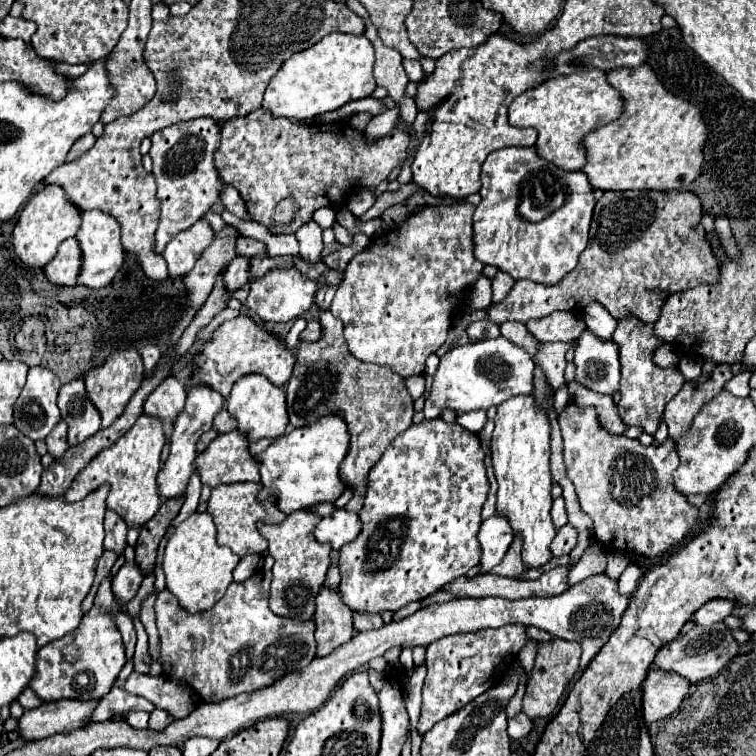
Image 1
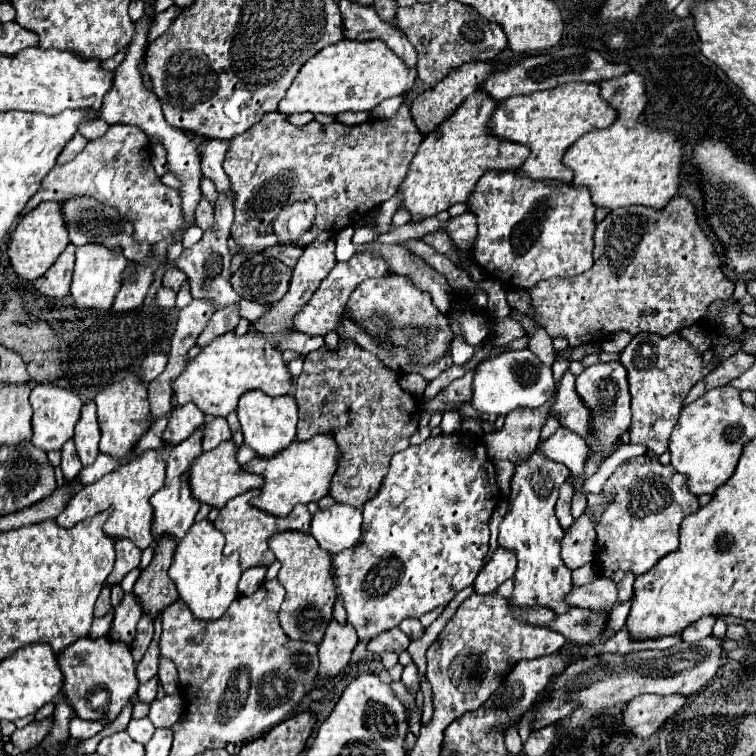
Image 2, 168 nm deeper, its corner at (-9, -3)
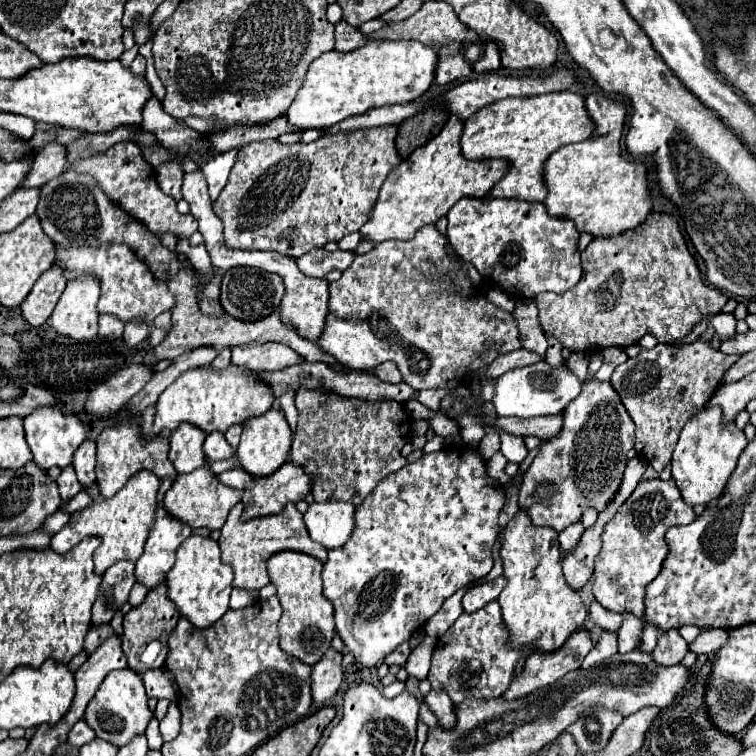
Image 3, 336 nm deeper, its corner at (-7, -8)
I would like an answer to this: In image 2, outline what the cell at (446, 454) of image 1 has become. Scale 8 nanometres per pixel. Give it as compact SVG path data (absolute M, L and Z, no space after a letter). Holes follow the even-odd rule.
M440 434L436 438L428 438L420 446L410 446L404 452L394 454L394 460L390 462L390 470L388 470L378 494L372 500L368 500L366 506L362 508L364 522L362 522L360 540L356 542L356 546L338 552L334 556L334 560L332 560L332 574L336 578L336 588L338 588L340 596L342 596L344 608L348 612L348 624L354 626L354 630L358 634L358 640L362 640L362 642L370 642L374 636L400 626L400 622L404 618L420 618L422 614L434 610L436 606L448 604L462 588L472 586L474 578L482 570L484 556L488 552L488 538L490 538L488 522L490 522L490 516L492 516L492 512L494 512L494 508L498 506L498 500L500 500L498 498L500 488L496 484L496 468L492 468L492 462L488 462L488 458L484 458L484 456L480 456L480 458L476 458L474 454L470 456L470 450L466 450L464 444L458 444L458 448L448 448L448 446L452 446L452 444L448 444L448 436Z

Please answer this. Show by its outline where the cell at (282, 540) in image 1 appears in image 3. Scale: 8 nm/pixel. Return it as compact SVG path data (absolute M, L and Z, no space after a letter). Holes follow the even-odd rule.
M278 551L268 559L270 583L276 587L276 595L282 605L282 617L278 623L280 647L300 661L314 665L328 651L334 635L334 607L322 595L322 563L312 555L300 551Z

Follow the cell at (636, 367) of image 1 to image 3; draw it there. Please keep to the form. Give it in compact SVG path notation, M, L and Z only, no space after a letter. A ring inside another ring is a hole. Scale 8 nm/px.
M700 339L686 345L656 345L630 357L618 365L610 377L612 387L618 391L626 411L636 423L636 445L640 457L648 461L658 473L670 463L674 445L684 423L708 403L716 391L724 371L736 363L736 355L714 351L708 341Z

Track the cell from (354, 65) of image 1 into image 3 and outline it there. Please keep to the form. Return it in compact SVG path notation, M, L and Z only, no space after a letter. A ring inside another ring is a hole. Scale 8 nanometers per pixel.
M372 41L352 53L332 49L310 65L286 119L300 129L332 127L374 107L410 103L432 85L434 69L436 53L416 41Z

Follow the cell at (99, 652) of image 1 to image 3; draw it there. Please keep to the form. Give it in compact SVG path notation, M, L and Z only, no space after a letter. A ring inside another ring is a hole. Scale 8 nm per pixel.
M128 667L110 671L110 675L106 675L96 695L88 703L86 715L84 715L86 723L96 731L96 737L108 743L114 743L118 747L126 745L134 735L144 733L150 717L152 717L152 711L148 709L148 697L144 691L142 677Z

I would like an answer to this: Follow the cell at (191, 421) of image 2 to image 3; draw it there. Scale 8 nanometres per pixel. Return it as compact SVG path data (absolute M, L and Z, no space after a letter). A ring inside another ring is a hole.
M180 423L180 429L172 431L168 459L172 461L178 473L190 473L202 465L204 439L204 431L200 431L198 427L188 427L188 423Z

